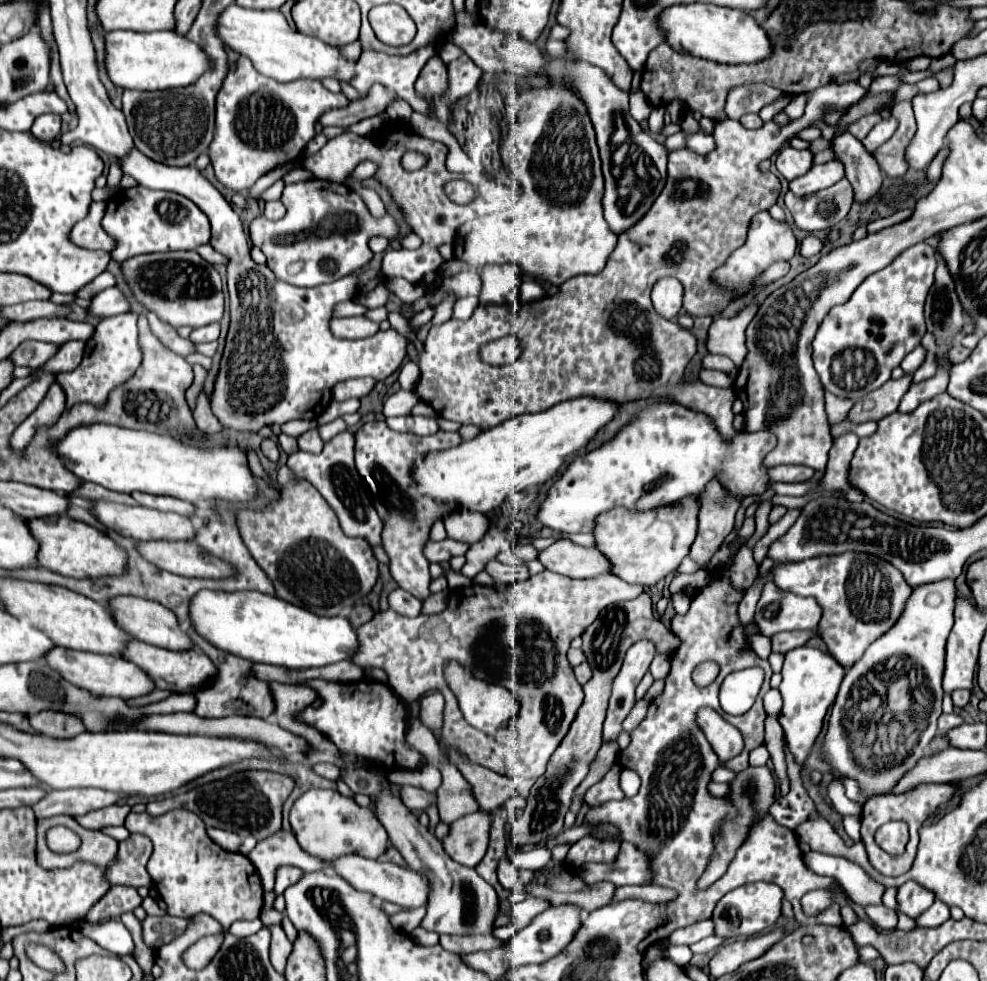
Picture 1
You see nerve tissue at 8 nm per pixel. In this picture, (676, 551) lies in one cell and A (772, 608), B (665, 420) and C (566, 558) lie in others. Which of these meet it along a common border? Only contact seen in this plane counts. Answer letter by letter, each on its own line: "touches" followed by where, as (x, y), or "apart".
A: apart
B: touches (642, 510)
C: touches (604, 556)

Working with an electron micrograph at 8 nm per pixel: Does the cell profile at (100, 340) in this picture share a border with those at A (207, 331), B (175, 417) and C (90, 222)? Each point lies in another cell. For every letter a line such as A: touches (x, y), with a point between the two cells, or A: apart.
A: apart
B: touches (131, 375)
C: apart

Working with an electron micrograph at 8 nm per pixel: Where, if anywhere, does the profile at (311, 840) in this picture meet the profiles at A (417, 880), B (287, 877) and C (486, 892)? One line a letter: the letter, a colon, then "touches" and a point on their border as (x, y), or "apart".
A: touches (356, 853)
B: apart
C: touches (381, 824)

